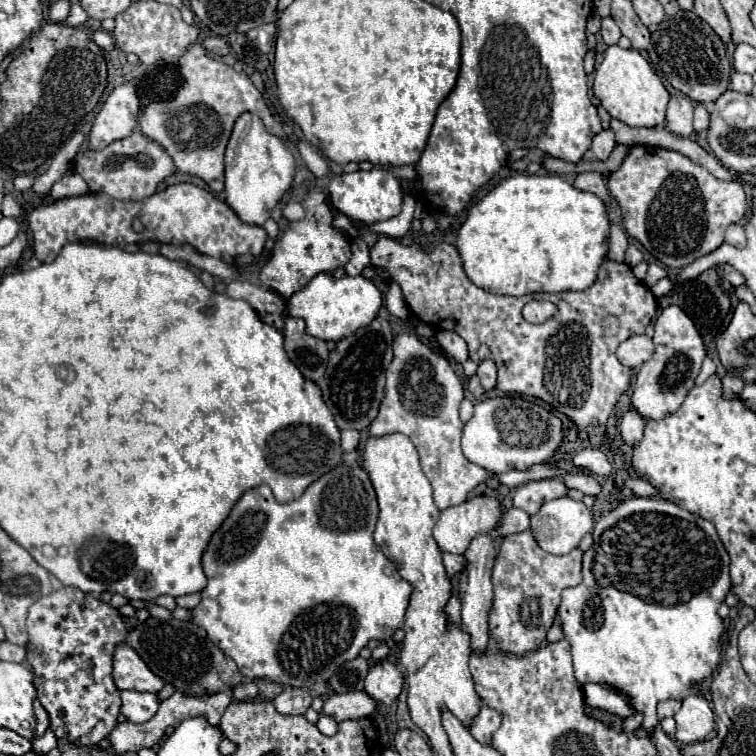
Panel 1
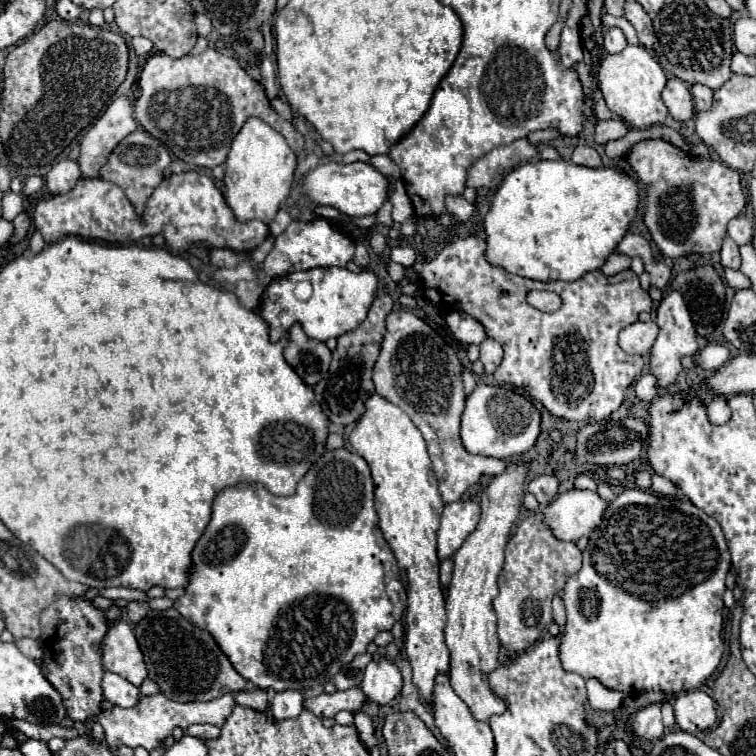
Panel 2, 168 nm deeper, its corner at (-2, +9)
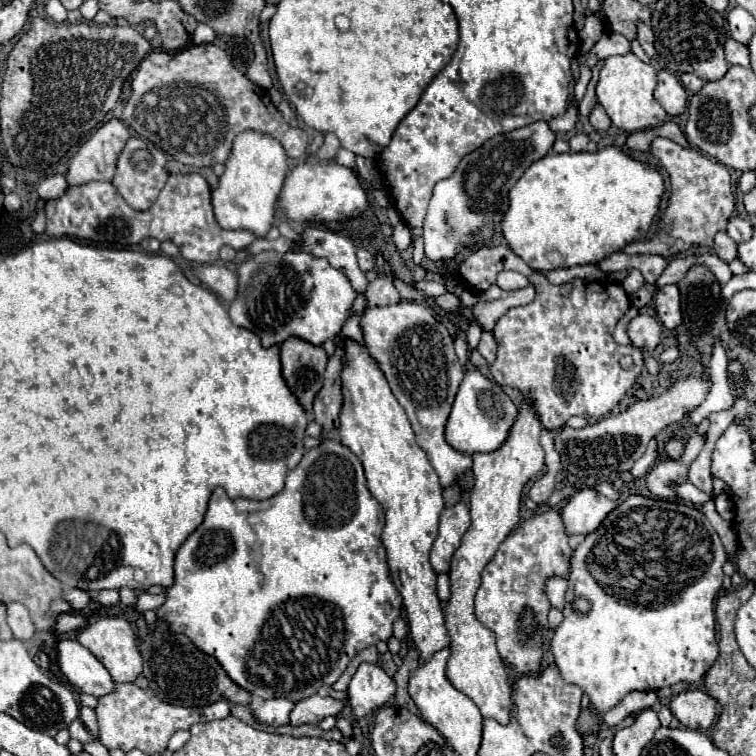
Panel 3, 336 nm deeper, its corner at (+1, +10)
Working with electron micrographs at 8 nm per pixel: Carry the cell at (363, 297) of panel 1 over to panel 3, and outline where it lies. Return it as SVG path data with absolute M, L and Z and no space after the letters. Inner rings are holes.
M263 251L243 261L237 273L239 293L229 305L231 321L257 333L263 347L281 345L289 335L311 341L313 345L337 339L357 297L343 271L333 269L327 259L315 259L309 253Z

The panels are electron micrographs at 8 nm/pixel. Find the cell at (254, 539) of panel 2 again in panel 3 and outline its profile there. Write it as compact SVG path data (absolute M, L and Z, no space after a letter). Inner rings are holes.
M323 439L319 447L309 449L303 461L291 473L287 473L285 489L273 495L271 499L265 499L265 501L255 501L255 499L245 499L245 497L231 499L221 487L213 491L205 521L187 537L187 541L177 551L175 583L165 591L167 601L157 609L157 617L161 621L167 621L171 629L175 629L177 633L187 633L187 637L191 637L191 641L195 641L195 645L199 645L203 653L213 655L223 665L227 675L249 693L259 695L263 699L267 697L287 697L291 701L307 699L315 695L323 685L333 685L339 679L339 675L345 671L347 663L365 647L375 645L377 641L387 641L393 635L391 625L401 615L403 599L391 581L385 547L381 543L383 525L385 525L383 507L377 503L377 499L371 497L365 485L363 467L357 455L337 441Z

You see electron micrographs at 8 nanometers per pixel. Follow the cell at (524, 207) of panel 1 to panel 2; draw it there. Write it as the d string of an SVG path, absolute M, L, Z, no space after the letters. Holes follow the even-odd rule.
M532 160L532 162L524 162L518 168L514 168L510 174L506 174L506 178L502 180L500 188L496 190L492 204L490 204L490 212L486 214L484 220L484 230L486 230L486 258L490 264L502 266L504 270L508 270L510 274L518 274L524 278L532 278L532 280L578 280L582 278L586 272L592 272L596 268L600 268L606 258L616 250L618 242L624 238L624 234L628 232L630 224L636 220L636 210L638 210L638 202L640 202L640 188L638 182L624 174L618 168L610 168L610 166L602 166L602 168L588 168L588 166L578 166L574 162L568 160Z

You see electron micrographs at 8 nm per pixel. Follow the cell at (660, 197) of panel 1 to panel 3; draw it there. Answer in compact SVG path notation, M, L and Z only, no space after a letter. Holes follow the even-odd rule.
M665 137L653 139L651 155L659 159L659 165L669 173L671 195L661 215L663 225L659 227L659 231L655 233L651 241L641 243L641 247L633 249L633 253L653 253L653 255L671 259L671 257L683 255L691 247L711 247L715 233L725 229L735 209L731 175L727 167L723 163L711 161L711 157L699 151L683 149L681 145Z

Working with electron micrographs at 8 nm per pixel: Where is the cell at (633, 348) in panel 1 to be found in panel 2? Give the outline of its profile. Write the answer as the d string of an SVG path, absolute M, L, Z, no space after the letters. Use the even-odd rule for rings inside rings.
M634 322L626 326L620 332L620 348L626 354L648 354L654 346L654 340L658 336L658 324L656 322Z

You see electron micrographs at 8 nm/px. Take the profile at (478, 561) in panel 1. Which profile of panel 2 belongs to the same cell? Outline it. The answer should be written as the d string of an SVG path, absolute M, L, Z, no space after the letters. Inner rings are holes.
M524 458L504 460L506 470L494 476L488 488L480 496L480 522L476 530L464 540L460 550L454 554L454 574L446 598L446 644L450 650L450 684L456 694L466 702L476 720L488 720L494 714L506 712L506 702L496 696L486 676L500 664L500 642L496 634L496 614L492 610L492 600L498 596L496 578L504 564L504 546L512 532L512 526L518 522L524 480L530 472L530 464Z

